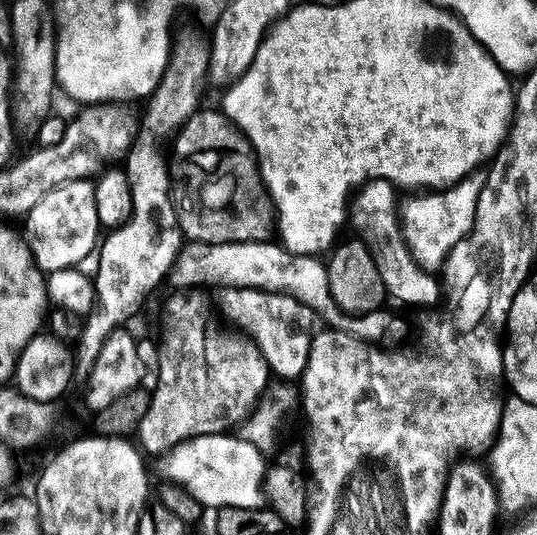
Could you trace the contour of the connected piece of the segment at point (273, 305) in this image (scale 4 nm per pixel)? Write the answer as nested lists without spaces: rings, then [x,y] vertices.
[[[226,288],[222,294],[222,310],[230,322],[235,322],[245,337],[251,339],[262,354],[265,365],[274,374],[282,378],[299,379],[302,375],[302,367],[305,366],[310,351],[310,339],[316,333],[316,313],[313,307],[306,305],[303,299],[285,292],[272,290],[254,290],[251,288]]]

